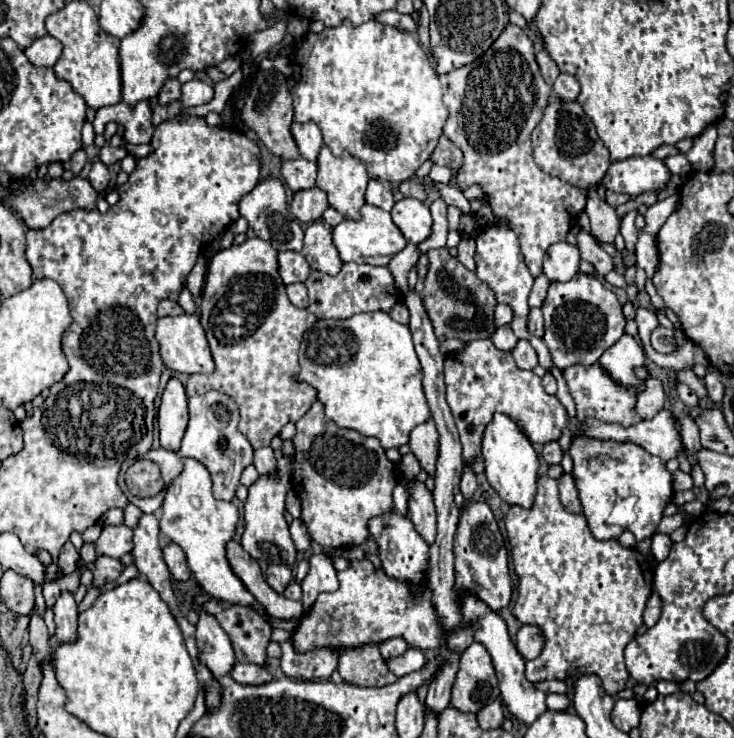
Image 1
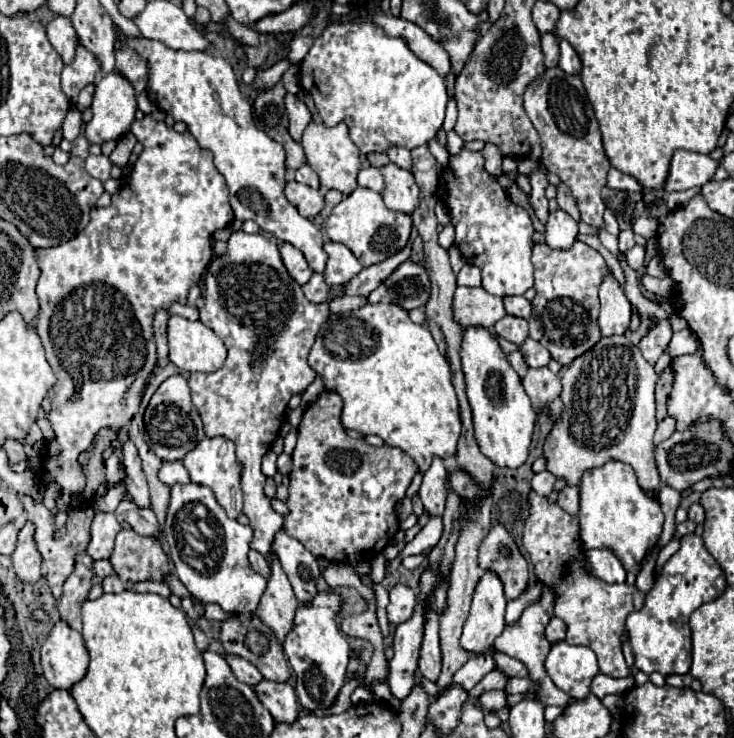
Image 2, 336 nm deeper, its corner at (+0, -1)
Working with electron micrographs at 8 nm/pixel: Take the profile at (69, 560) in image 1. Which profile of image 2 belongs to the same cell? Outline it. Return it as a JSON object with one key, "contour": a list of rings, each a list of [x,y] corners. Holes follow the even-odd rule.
{"contour":[[[76,561],[74,571],[70,573],[70,577],[64,583],[64,595],[58,601],[60,617],[68,621],[68,625],[76,631],[82,629],[80,607],[86,601],[90,587],[92,587],[92,571],[84,563]]]}

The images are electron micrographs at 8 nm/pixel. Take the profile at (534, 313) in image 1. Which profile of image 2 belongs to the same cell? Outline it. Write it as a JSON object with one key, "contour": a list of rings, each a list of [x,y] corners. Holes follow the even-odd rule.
{"contour":[[[504,297],[504,309],[508,315],[522,317],[522,319],[530,319],[530,315],[532,315],[530,301],[524,297]]]}

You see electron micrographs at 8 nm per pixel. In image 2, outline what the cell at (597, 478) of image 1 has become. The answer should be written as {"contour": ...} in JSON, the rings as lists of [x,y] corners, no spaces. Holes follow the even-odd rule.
{"contour":[[[608,461],[602,467],[588,469],[580,479],[580,539],[584,549],[608,547],[624,563],[626,571],[638,573],[640,561],[658,543],[664,513],[656,497],[650,497],[640,485],[634,469],[622,461]]]}

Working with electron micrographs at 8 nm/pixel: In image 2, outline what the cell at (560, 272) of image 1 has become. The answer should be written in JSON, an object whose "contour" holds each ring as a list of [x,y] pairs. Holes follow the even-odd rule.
{"contour":[[[564,211],[550,213],[550,219],[546,223],[546,233],[544,233],[548,247],[566,251],[574,245],[576,235],[578,235],[578,223],[572,221],[572,217],[568,217],[568,213],[564,213]]]}

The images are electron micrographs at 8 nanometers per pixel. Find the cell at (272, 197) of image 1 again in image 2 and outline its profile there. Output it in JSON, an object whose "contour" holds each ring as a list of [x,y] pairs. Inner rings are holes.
{"contour":[[[144,37],[132,41],[132,45],[136,45],[136,51],[148,61],[148,67],[150,67],[148,93],[156,101],[156,105],[162,111],[170,113],[176,121],[184,121],[188,125],[188,131],[200,143],[200,147],[206,147],[214,153],[214,165],[224,175],[226,185],[230,189],[230,205],[232,205],[234,217],[238,221],[252,219],[254,223],[260,225],[262,231],[272,233],[280,241],[292,243],[296,249],[302,251],[302,255],[306,257],[312,271],[322,273],[324,265],[326,265],[326,253],[322,249],[322,243],[324,243],[322,233],[310,219],[300,217],[296,207],[286,199],[286,195],[284,195],[284,185],[286,185],[286,179],[284,179],[286,153],[284,153],[284,147],[280,143],[272,141],[264,131],[256,129],[252,115],[250,115],[252,107],[240,93],[232,65],[226,59],[212,57],[204,51],[174,51],[160,41],[150,41]]]}

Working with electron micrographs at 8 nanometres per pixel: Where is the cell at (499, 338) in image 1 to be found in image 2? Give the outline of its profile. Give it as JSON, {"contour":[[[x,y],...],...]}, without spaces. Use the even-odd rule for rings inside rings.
{"contour":[[[506,315],[506,317],[502,317],[502,319],[494,325],[494,331],[496,331],[500,337],[504,337],[504,339],[508,339],[510,343],[514,343],[514,345],[520,347],[520,345],[524,343],[524,339],[528,337],[528,323],[526,323],[526,319]]]}

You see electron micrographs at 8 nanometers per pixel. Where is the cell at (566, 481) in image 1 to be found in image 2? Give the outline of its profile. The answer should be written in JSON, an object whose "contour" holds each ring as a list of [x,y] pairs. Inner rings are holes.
{"contour":[[[566,485],[560,493],[558,493],[558,505],[568,511],[570,515],[578,513],[578,501],[580,501],[580,491],[578,487],[570,487]]]}

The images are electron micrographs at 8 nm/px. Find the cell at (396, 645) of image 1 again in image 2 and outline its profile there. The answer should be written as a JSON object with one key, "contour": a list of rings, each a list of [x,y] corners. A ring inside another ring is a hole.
{"contour":[[[396,585],[390,591],[390,603],[386,609],[388,621],[392,625],[406,623],[414,615],[414,607],[416,607],[416,593],[404,585]]]}

